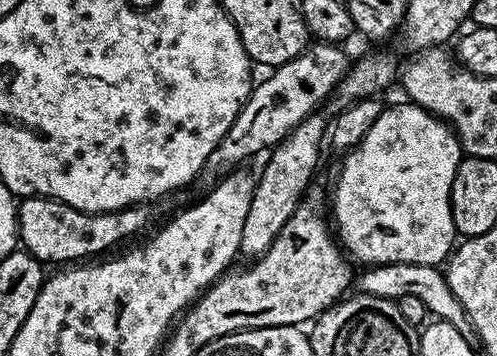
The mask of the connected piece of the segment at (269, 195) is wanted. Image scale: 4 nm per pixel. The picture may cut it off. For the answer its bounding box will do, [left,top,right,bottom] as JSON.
[238,114,328,257]

